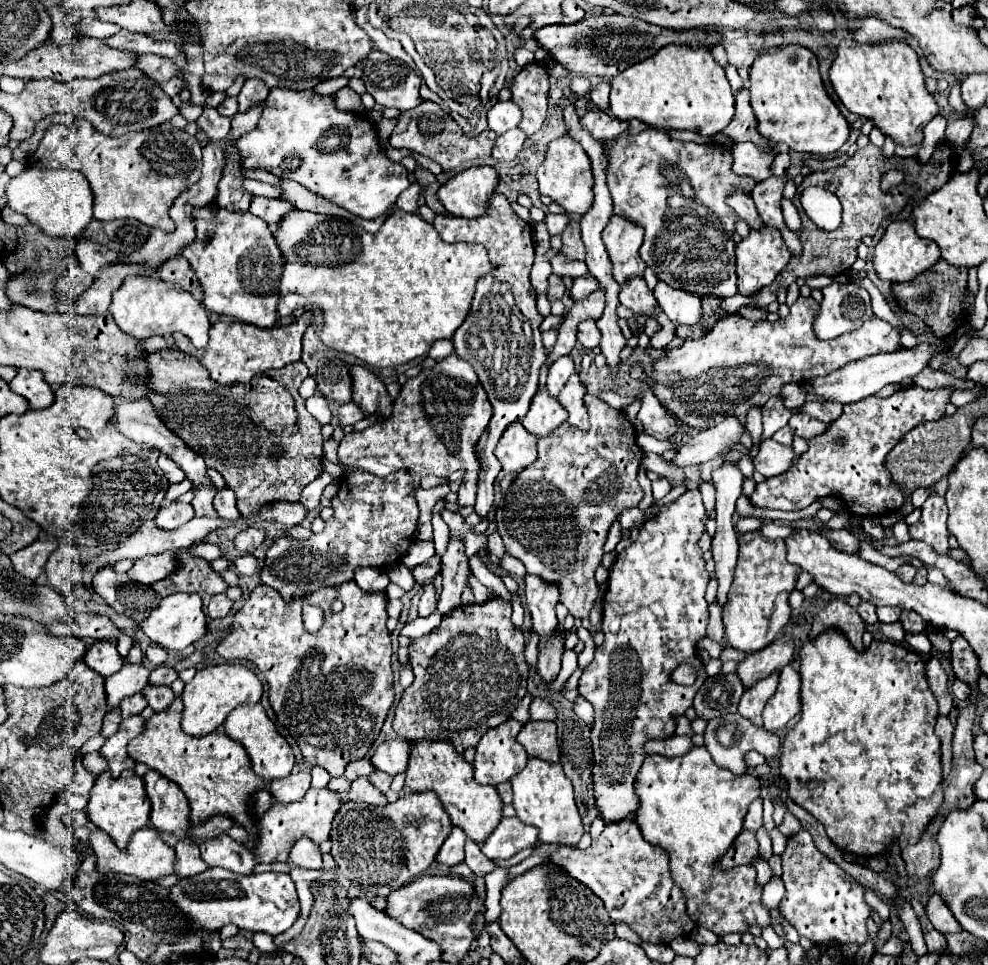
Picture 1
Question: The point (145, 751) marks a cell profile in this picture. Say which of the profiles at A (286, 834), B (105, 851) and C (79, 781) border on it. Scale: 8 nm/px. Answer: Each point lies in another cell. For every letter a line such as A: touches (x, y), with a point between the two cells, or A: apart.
A: touches (256, 829)
B: apart
C: apart

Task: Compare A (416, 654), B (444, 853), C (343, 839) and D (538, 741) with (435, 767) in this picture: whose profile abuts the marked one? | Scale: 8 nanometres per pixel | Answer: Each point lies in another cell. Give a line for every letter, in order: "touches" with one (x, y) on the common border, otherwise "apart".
A: touches (440, 740)
B: touches (461, 829)
C: touches (438, 800)
D: apart

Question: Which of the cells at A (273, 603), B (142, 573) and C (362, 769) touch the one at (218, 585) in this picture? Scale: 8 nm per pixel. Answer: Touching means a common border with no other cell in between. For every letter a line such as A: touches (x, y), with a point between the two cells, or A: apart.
A: apart
B: touches (172, 573)
C: apart

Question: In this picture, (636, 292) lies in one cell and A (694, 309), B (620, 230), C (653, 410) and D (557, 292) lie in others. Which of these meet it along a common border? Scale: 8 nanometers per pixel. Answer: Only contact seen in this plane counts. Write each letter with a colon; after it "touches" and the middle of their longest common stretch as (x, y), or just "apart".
A: touches (655, 297)
B: touches (631, 278)
C: apart
D: apart

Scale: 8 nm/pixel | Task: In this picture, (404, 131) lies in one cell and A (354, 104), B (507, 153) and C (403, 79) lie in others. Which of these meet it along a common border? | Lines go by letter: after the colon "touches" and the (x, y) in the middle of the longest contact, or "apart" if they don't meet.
A: apart
B: touches (492, 146)
C: touches (413, 108)

